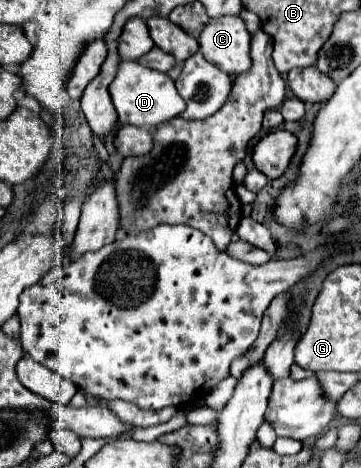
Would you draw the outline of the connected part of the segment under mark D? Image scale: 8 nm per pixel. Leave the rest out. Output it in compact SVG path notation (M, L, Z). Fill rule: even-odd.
M122 62L122 66L118 68L116 78L108 86L108 92L110 92L112 104L118 112L118 122L120 124L156 128L158 124L180 116L186 108L186 102L178 94L176 86L174 86L174 80L168 74L144 68L138 62Z

